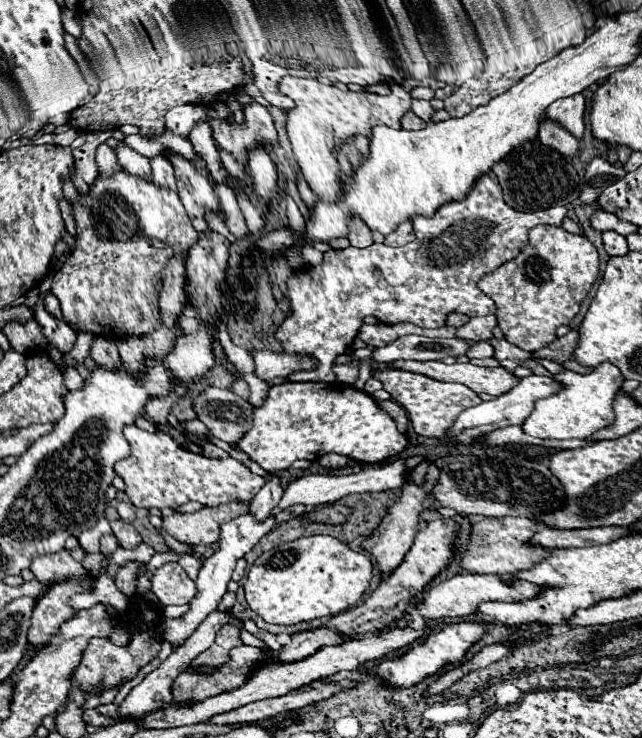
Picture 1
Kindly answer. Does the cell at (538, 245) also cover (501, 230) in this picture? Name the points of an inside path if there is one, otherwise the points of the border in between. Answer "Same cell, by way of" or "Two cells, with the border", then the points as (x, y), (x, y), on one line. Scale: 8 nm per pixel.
Two cells, with the border (479, 280), (483, 276), (494, 272), (505, 262), (516, 258), (519, 252), (527, 247), (531, 228), (538, 225), (561, 227)

